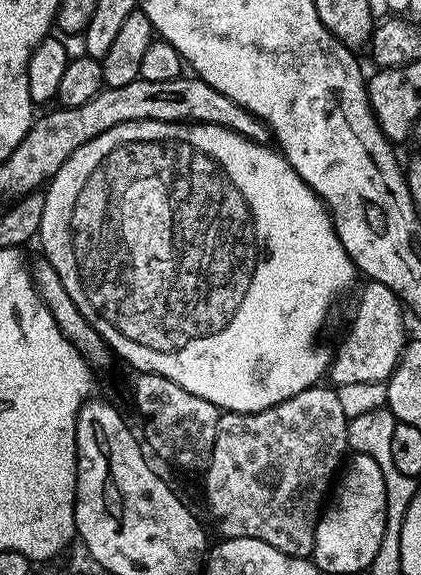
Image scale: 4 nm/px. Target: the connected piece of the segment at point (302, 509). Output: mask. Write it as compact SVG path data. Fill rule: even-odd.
M329 384L307 388L291 396L291 400L283 400L254 414L222 413L213 455L203 474L205 502L217 521L220 537L263 540L263 544L271 544L271 548L279 548L279 552L287 552L296 558L309 558L315 544L317 521L321 519L327 502L325 493L328 490L330 493L331 483L342 465L341 457L349 450L348 427L349 417L343 412L343 404L339 404L337 390Z

